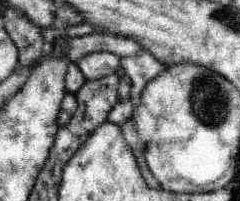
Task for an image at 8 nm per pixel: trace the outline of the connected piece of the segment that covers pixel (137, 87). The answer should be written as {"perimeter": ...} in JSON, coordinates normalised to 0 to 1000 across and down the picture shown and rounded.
{"perimeter":[[[596,244],[588,279],[504,284],[500,333],[517,343],[525,378],[542,388],[550,413],[542,448],[542,507],[550,517],[571,522],[583,507],[588,463],[617,408],[667,353],[692,353],[696,328],[692,313],[658,308],[617,244]]]}

